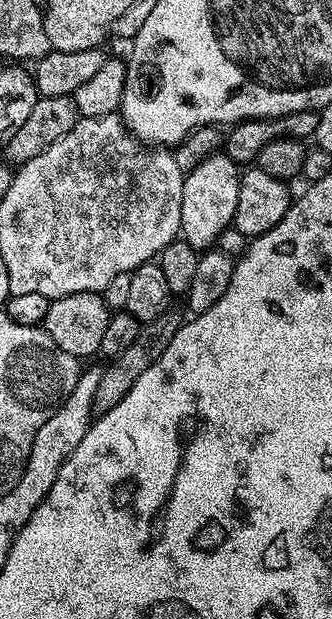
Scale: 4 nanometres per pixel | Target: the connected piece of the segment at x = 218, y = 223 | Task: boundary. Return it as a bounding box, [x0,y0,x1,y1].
[180,151,241,251]

